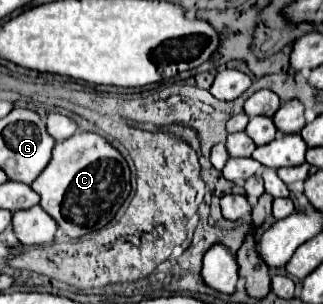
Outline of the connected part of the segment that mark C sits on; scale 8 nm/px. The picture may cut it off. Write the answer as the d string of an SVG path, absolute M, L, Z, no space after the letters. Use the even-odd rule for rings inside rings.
M77 132L71 138L57 142L49 166L31 184L31 188L37 190L37 194L41 196L43 210L47 210L47 214L51 214L59 222L59 228L63 228L67 236L79 238L89 234L91 230L103 228L117 214L117 210L121 208L121 204L127 200L131 192L131 170L127 166L127 160L121 156L121 152L113 148L103 136L95 132Z

